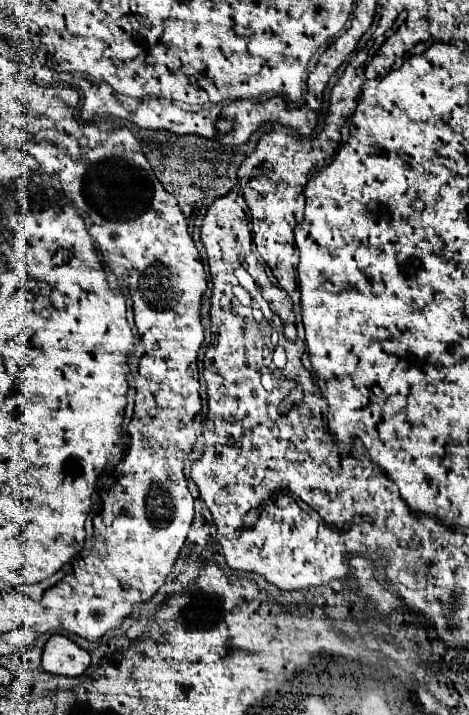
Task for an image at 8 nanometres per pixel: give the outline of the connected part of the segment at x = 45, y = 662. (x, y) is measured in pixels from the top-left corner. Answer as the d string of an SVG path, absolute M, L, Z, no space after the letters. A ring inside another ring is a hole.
M52 635L42 653L42 669L52 675L80 677L90 665L90 655L64 635Z

